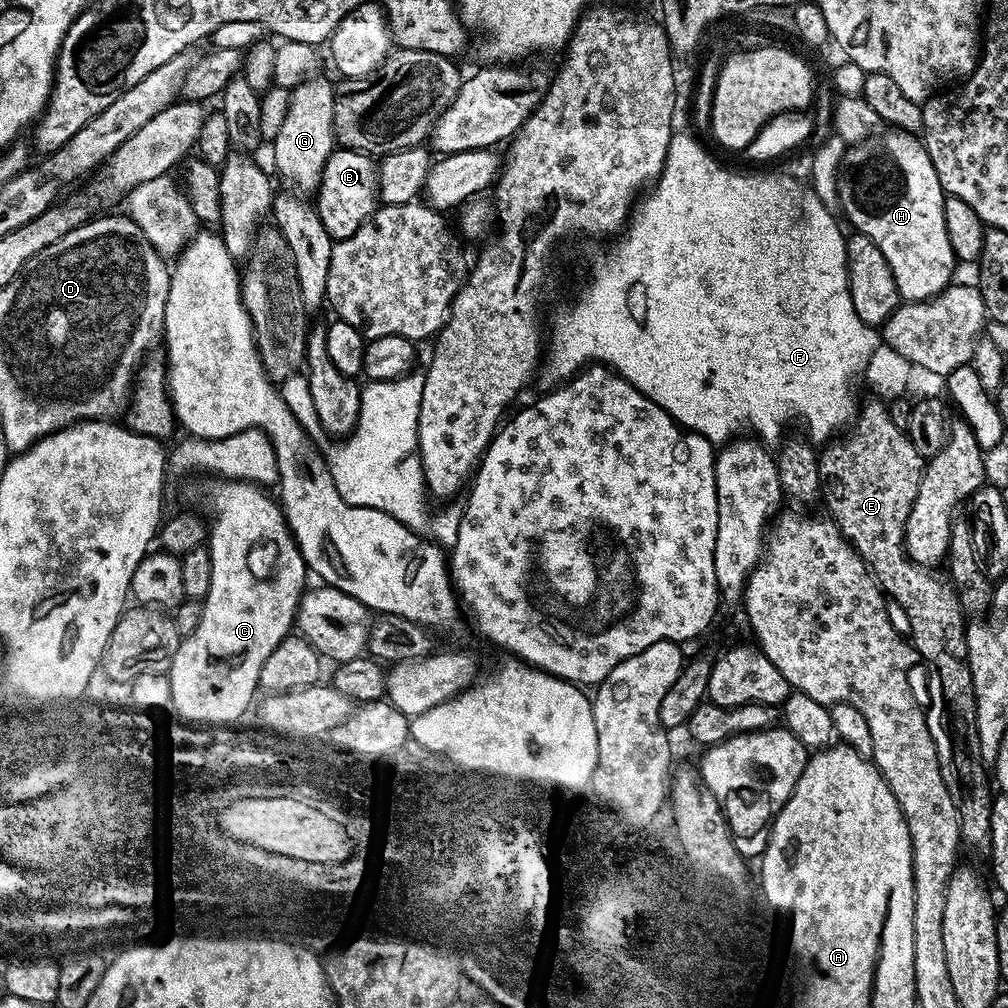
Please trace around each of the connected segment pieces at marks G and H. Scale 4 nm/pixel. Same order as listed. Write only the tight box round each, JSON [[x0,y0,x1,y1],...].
[[270,79,336,194],[839,130,958,301]]

